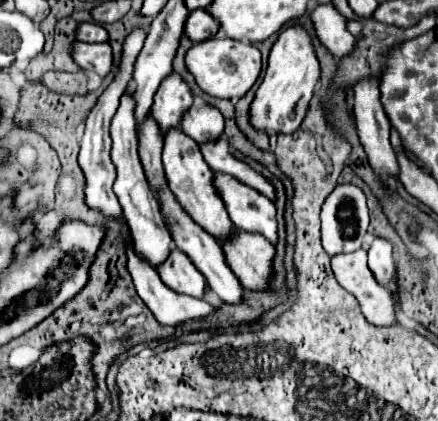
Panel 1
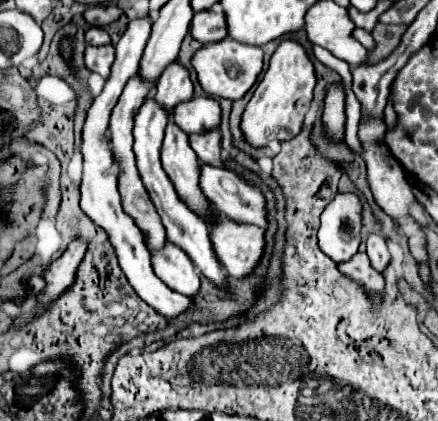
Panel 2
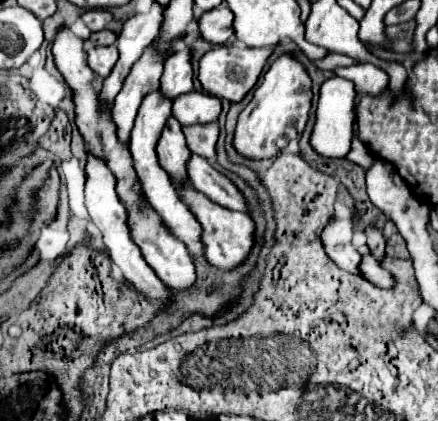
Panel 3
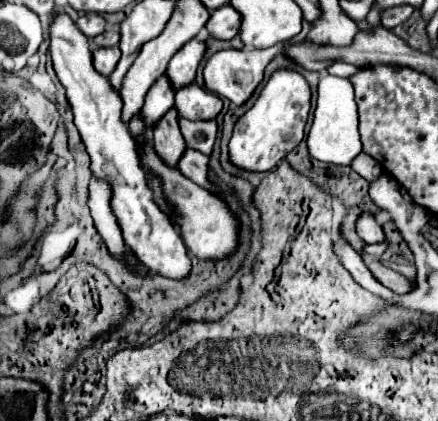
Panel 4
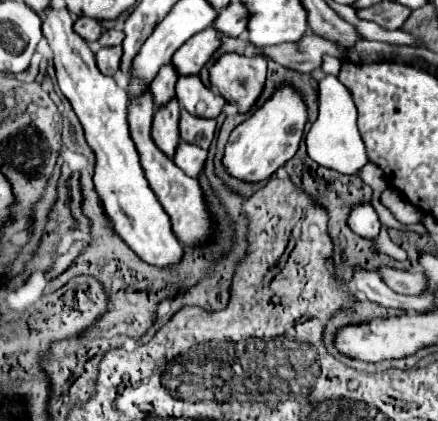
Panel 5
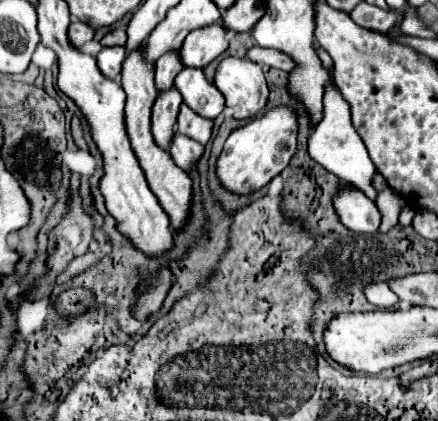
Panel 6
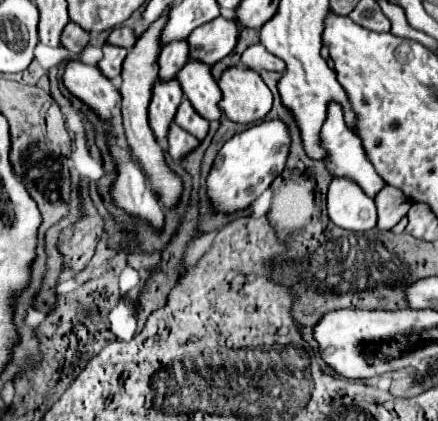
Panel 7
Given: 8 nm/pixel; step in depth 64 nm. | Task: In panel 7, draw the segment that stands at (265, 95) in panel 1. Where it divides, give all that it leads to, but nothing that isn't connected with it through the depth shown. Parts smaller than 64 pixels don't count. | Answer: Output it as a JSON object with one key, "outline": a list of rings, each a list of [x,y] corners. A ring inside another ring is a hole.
{"outline":[[[280,120],[260,122],[244,130],[242,134],[230,138],[218,152],[212,170],[206,178],[206,196],[212,208],[222,214],[234,214],[238,210],[246,210],[284,170],[288,148],[290,148],[288,128]]]}

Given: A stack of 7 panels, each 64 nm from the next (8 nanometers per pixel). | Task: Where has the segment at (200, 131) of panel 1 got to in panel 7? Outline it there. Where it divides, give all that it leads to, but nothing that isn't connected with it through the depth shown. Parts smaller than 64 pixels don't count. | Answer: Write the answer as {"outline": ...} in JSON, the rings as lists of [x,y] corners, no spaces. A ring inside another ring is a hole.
{"outline":[[[188,60],[186,66],[176,74],[176,78],[180,80],[184,94],[188,96],[188,100],[202,118],[206,118],[208,122],[222,120],[222,112],[218,108],[222,92],[208,64],[200,60]]]}

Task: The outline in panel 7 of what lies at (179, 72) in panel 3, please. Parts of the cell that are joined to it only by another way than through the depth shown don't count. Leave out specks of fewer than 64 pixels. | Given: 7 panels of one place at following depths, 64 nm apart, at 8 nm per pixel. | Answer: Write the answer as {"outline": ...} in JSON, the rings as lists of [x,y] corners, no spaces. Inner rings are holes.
{"outline":[[[218,16],[216,20],[196,28],[188,36],[190,58],[206,62],[210,66],[220,62],[234,50],[240,32],[242,28],[236,24],[234,18]]]}

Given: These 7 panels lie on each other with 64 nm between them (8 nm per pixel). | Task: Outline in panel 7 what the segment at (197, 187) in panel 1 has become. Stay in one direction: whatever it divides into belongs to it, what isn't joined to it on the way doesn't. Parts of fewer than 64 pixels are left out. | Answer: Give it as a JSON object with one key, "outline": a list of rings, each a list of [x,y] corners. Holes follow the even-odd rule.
{"outline":[[[176,78],[172,80],[156,80],[152,88],[152,100],[148,108],[150,128],[156,136],[156,140],[164,142],[168,134],[168,126],[174,120],[174,114],[182,102],[184,92],[180,92],[180,82]]]}

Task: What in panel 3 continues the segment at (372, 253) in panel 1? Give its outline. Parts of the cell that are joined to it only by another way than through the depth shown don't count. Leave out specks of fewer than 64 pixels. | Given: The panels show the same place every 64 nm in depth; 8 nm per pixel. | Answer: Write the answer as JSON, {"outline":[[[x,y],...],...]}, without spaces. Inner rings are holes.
{"outline":[[[368,226],[368,228],[364,230],[364,234],[366,234],[366,238],[368,238],[370,250],[378,256],[378,260],[382,260],[382,258],[384,258],[384,244],[386,244],[382,232],[380,232],[376,226]]]}

